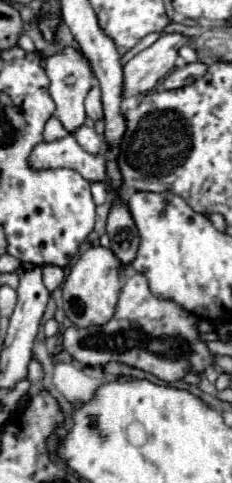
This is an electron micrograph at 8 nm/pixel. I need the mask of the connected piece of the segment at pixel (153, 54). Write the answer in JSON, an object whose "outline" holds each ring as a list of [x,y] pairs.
{"outline":[[[178,32],[162,34],[150,48],[136,54],[124,66],[124,96],[136,96],[148,92],[164,78],[178,58],[178,50],[188,44],[188,36]]]}

